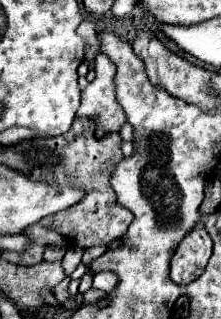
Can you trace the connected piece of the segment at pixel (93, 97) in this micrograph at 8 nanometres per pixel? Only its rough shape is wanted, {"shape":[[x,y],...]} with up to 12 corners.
{"shape":[[95,57],[97,77],[83,89],[77,117],[101,137],[127,117],[115,97],[115,65]]}

